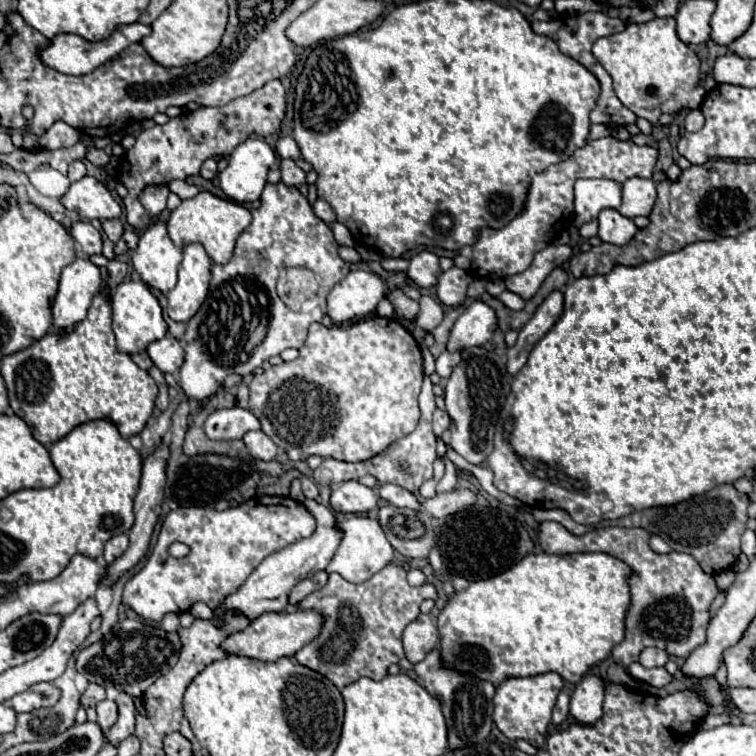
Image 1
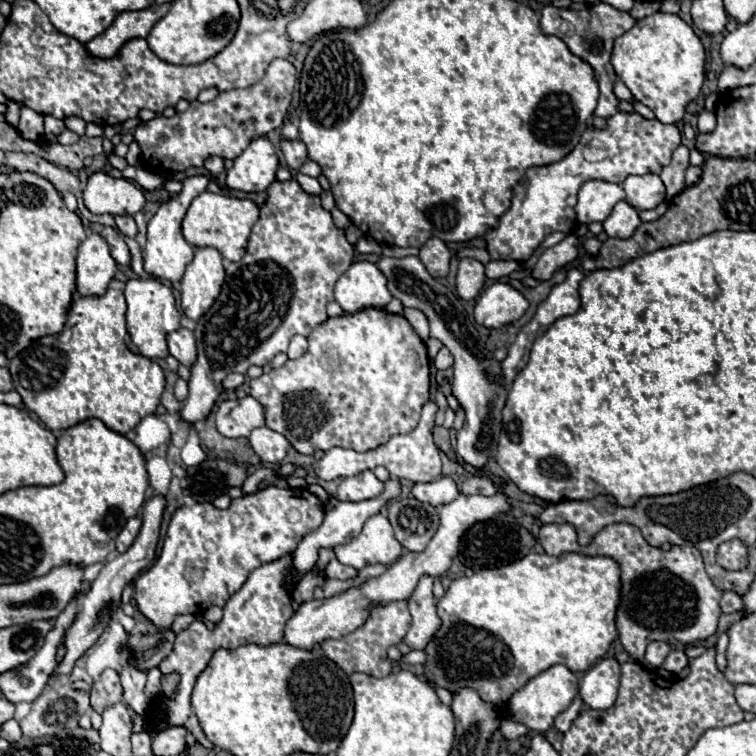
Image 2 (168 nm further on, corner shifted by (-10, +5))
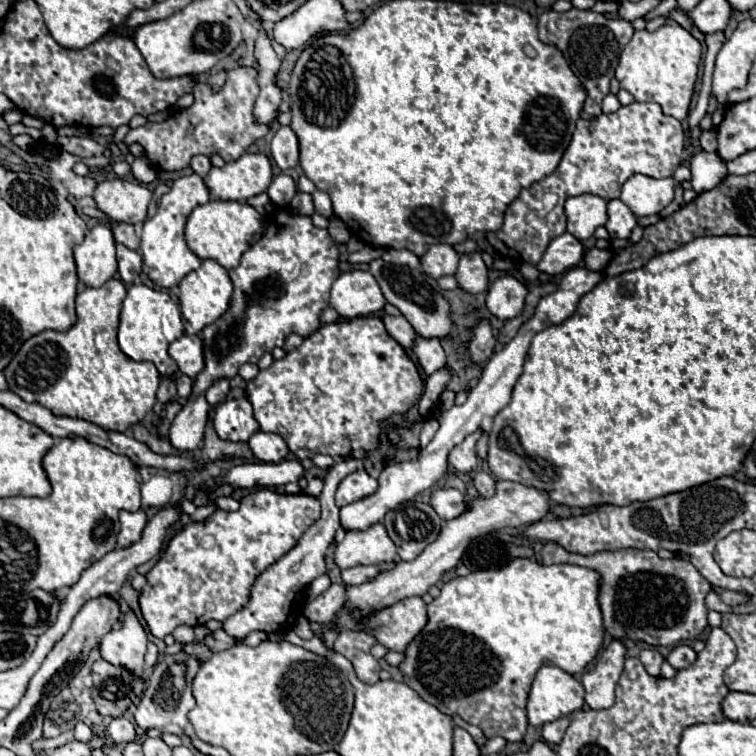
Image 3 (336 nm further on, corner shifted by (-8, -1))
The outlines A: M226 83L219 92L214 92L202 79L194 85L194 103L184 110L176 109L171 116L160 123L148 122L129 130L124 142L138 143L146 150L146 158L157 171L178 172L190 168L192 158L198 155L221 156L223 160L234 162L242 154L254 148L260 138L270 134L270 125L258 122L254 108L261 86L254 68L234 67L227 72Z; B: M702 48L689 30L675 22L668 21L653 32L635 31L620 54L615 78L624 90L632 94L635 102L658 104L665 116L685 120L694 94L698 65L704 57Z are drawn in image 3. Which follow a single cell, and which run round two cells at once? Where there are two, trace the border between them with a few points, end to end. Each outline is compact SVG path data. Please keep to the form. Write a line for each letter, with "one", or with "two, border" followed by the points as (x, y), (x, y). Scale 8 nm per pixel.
A: one
B: one

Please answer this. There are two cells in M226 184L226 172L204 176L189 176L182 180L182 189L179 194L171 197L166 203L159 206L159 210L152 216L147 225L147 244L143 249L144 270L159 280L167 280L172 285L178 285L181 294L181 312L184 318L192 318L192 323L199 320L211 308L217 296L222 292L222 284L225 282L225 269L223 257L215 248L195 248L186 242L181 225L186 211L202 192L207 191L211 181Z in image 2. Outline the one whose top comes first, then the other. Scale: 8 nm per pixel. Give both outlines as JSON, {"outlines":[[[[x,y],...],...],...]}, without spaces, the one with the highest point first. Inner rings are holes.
{"outlines":[[[[224,171],[220,174],[210,176],[189,176],[186,180],[182,180],[180,193],[171,197],[166,203],[162,203],[159,206],[159,210],[156,211],[156,214],[154,214],[148,222],[147,244],[145,244],[143,249],[143,262],[144,270],[150,274],[151,277],[159,280],[167,280],[174,286],[181,282],[189,262],[194,259],[195,253],[195,247],[188,244],[184,238],[181,230],[182,221],[192,200],[194,200],[198,194],[207,191],[208,184],[210,184],[212,180],[221,185],[226,184],[226,172]]],[[[195,248],[194,259],[178,283],[182,296],[181,312],[186,320],[192,318],[192,323],[195,323],[217,300],[225,282],[223,261],[215,248]]]]}

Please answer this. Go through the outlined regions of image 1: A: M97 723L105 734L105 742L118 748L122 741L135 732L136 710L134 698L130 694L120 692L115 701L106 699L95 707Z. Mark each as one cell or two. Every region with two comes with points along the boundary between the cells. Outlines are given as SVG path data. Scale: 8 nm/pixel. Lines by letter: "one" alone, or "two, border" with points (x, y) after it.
A: two, border (115, 700), (118, 715), (105, 733)

